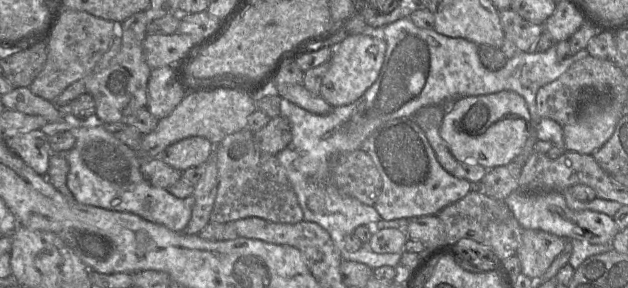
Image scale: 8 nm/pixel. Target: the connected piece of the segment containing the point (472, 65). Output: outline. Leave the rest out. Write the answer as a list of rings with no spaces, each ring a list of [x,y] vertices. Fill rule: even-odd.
[[[402,18],[385,26],[382,29],[381,36],[387,44],[381,71],[377,80],[355,102],[345,106],[333,107],[331,112],[326,115],[317,115],[291,102],[284,101],[284,115],[281,116],[287,117],[290,121],[292,140],[284,150],[276,155],[296,193],[304,220],[319,224],[330,234],[342,260],[363,263],[373,270],[381,266],[396,267],[400,263],[402,254],[378,254],[373,252],[368,244],[363,244],[357,252],[353,253],[345,249],[345,237],[347,235],[352,234],[358,226],[372,225],[379,222],[382,218],[375,210],[374,206],[365,205],[356,198],[342,194],[337,187],[330,182],[330,160],[339,153],[359,150],[362,143],[377,128],[391,120],[413,117],[416,112],[426,106],[451,104],[454,100],[463,96],[486,95],[504,90],[514,91],[525,99],[532,119],[532,126],[533,124],[536,125],[538,140],[549,141],[557,148],[565,148],[562,126],[552,119],[539,118],[536,106],[536,95],[537,91],[542,86],[556,80],[560,74],[563,74],[574,62],[576,62],[575,54],[563,60],[559,60],[556,47],[553,44],[544,52],[519,52],[510,57],[502,69],[491,71],[481,63],[477,44],[464,38],[447,37],[437,33],[434,29],[419,28],[410,18]],[[313,194],[324,198],[325,209],[323,213],[314,213],[308,208],[307,200]]]

